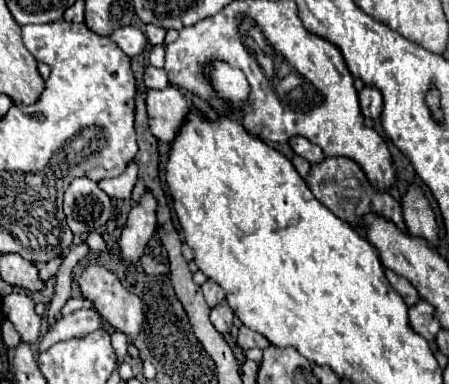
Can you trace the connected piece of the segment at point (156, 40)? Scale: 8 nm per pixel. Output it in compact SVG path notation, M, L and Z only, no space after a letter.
M147 25L147 39L153 43L153 45L161 45L163 39L165 39L165 29L163 27L157 27L157 25Z

